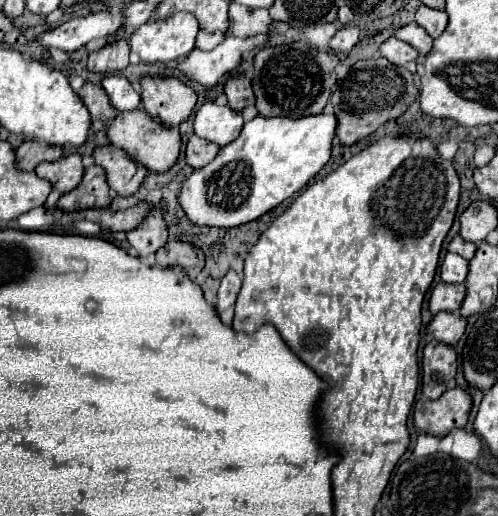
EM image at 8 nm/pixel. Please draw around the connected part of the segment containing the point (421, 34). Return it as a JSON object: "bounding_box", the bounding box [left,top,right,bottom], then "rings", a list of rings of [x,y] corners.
{"bounding_box":[394,22,434,56],"rings":[[[414,22],[408,24],[408,26],[402,26],[400,30],[396,30],[394,36],[408,42],[408,44],[412,44],[420,52],[420,56],[428,56],[430,50],[432,50],[432,44],[434,44],[434,40],[428,36],[428,32],[424,28],[420,28],[418,24],[414,24]]]}

